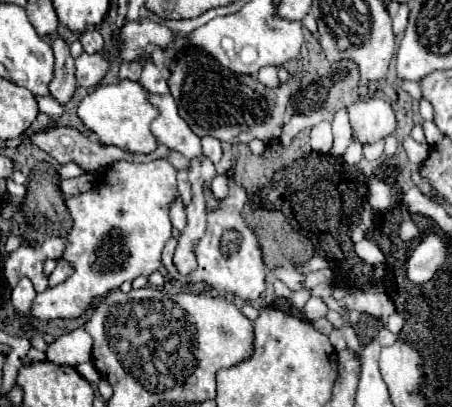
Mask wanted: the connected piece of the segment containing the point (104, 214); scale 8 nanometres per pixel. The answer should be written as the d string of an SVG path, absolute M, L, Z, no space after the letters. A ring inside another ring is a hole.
M118 161L114 165L106 167L106 173L102 173L96 181L96 185L86 193L66 197L66 205L70 209L70 215L74 219L74 227L68 233L68 249L64 251L64 259L68 259L74 265L74 275L68 277L64 283L46 289L36 295L30 313L36 319L48 321L48 319L74 319L80 317L92 303L94 297L102 297L112 289L118 289L124 281L134 281L138 275L150 275L160 269L162 261L162 249L164 243L172 237L172 225L168 219L168 205L178 195L176 191L176 169L166 161L150 161L150 163L128 163Z

